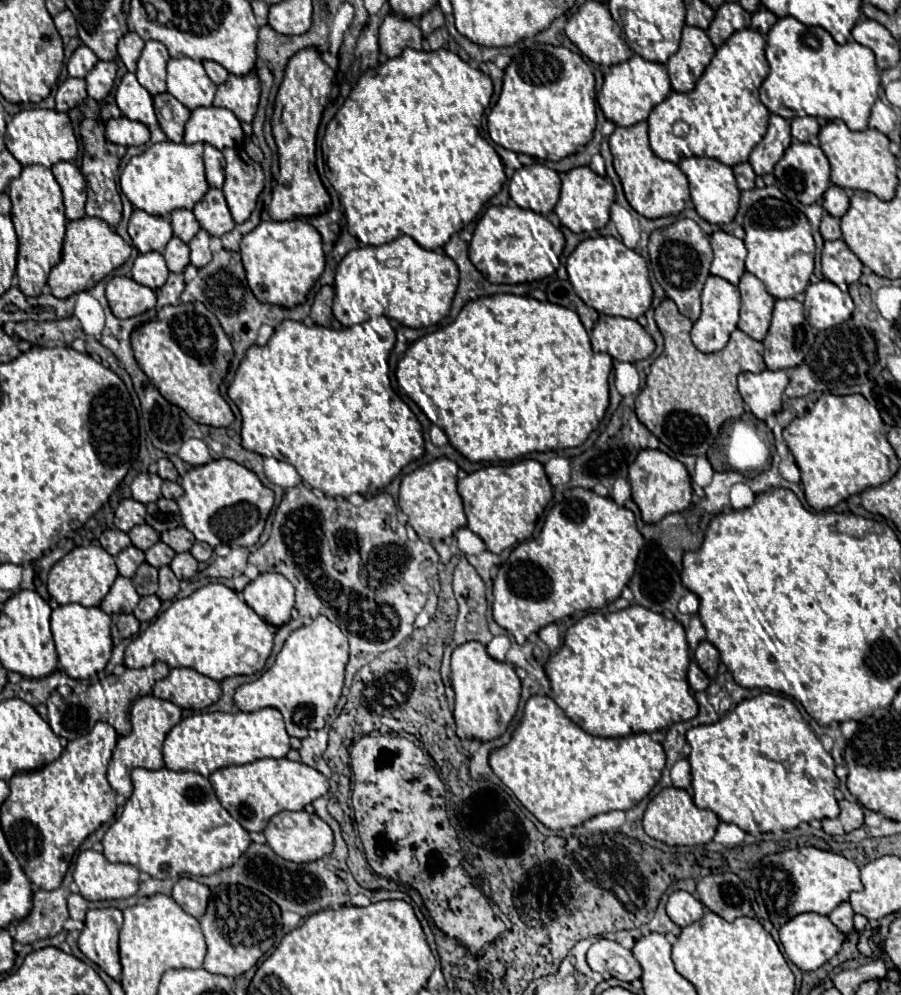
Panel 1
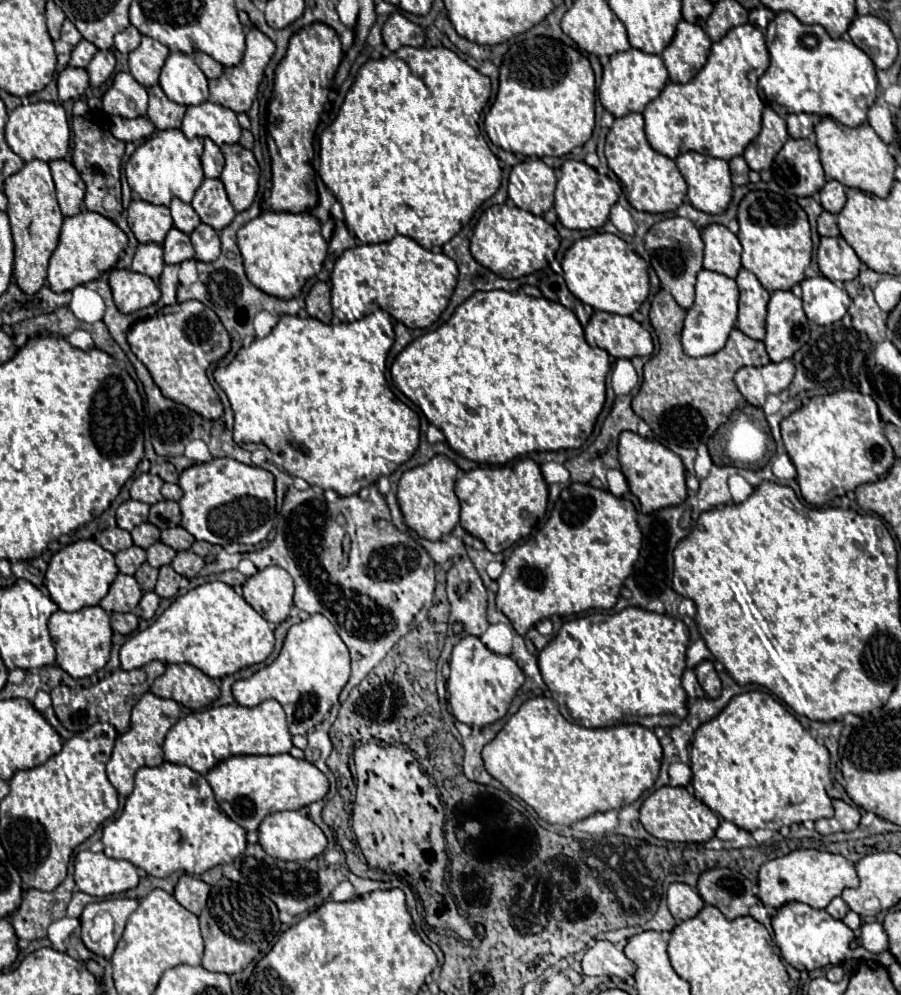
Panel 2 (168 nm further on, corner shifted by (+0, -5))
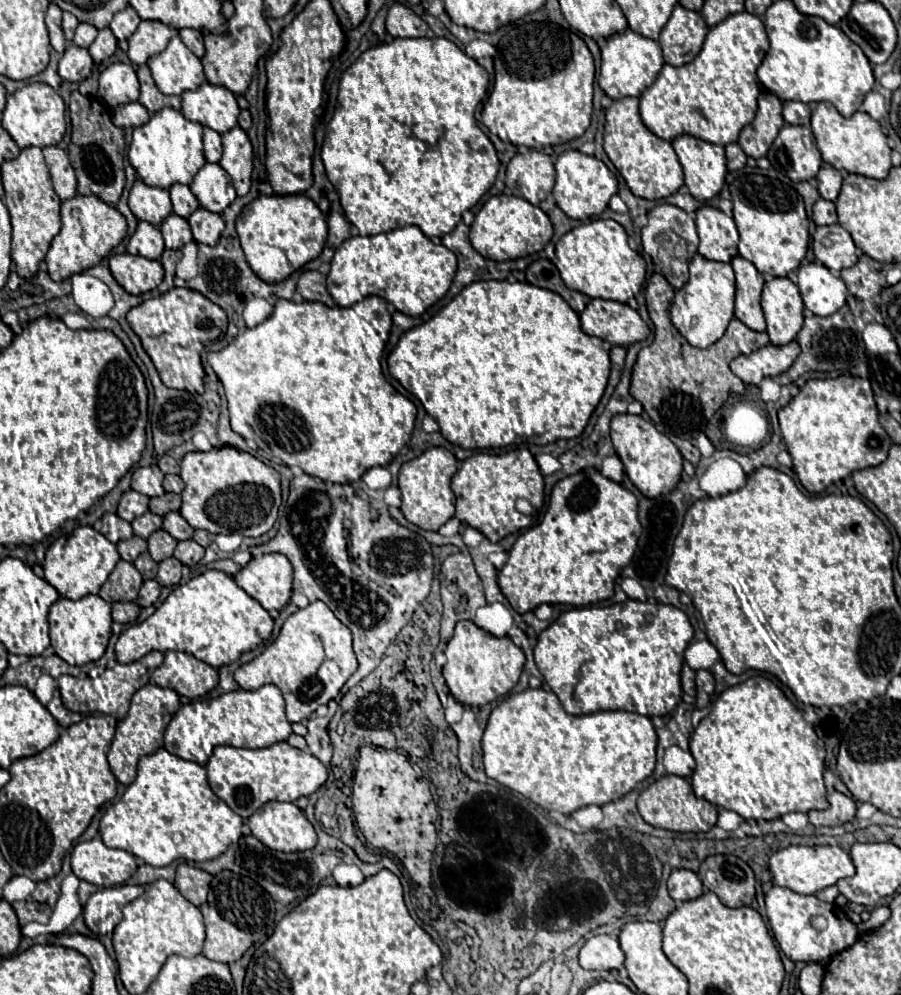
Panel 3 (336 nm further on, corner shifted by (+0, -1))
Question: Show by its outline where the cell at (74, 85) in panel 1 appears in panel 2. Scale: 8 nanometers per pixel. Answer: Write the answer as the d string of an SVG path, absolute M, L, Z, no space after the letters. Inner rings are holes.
M66 67L58 75L58 97L60 97L60 101L78 99L78 97L84 95L88 85L90 85L90 81L88 81L86 69L82 69L82 67Z

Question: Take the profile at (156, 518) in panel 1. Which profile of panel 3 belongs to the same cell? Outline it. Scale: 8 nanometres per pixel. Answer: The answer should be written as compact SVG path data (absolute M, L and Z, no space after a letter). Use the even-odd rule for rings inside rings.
M164 493L162 497L152 497L150 499L150 511L164 517L170 511L180 511L180 495L176 493Z

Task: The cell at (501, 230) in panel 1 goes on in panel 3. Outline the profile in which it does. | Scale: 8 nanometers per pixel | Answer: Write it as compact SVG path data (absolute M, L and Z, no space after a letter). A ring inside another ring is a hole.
M504 193L490 197L470 227L472 247L492 261L512 261L526 255L534 255L548 245L552 235L554 227L540 207L528 203L526 199Z

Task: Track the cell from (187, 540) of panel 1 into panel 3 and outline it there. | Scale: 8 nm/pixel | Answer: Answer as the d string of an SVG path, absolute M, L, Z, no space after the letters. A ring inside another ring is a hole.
M168 513L164 515L164 531L168 531L176 541L184 541L184 539L192 539L194 529L178 515L178 513Z

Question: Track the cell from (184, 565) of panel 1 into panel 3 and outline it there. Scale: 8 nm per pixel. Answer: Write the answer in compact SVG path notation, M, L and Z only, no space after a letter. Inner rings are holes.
M188 539L188 541L180 541L178 543L178 547L176 547L176 551L174 551L174 557L182 563L182 565L196 565L196 563L200 563L200 559L204 557L204 549L196 543L196 541L192 541L192 539Z

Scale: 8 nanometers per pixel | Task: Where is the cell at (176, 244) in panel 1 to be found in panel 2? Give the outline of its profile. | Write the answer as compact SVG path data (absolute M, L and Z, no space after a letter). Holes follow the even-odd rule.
M172 227L168 231L162 247L164 247L164 261L168 265L182 263L182 261L194 257L194 247L190 243L190 237L186 233L182 233L180 229L176 229L176 227Z

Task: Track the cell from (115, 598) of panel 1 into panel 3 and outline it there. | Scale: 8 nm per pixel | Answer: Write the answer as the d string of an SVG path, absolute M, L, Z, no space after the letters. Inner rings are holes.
M118 561L114 571L110 573L108 581L100 589L100 597L108 603L116 601L134 601L142 587L142 577L136 567L128 561Z

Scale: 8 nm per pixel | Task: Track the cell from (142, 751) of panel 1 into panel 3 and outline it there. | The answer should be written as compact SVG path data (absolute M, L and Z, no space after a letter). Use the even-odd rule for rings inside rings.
M154 683L144 685L142 689L138 689L132 697L132 705L128 715L118 723L116 727L116 735L108 753L108 763L112 773L116 775L116 779L122 785L130 785L136 779L136 767L138 767L138 759L144 755L152 755L162 747L162 739L164 739L164 731L170 723L170 719L174 717L174 713L180 709L180 699L178 693L172 689L162 689Z

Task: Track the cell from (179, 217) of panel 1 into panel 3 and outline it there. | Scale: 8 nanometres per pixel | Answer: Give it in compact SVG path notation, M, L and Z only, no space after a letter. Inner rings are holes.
M180 183L172 185L170 187L170 197L172 197L174 213L180 215L180 217L184 217L184 219L188 219L200 207L198 199L192 195L190 187L186 187L186 185L180 185Z

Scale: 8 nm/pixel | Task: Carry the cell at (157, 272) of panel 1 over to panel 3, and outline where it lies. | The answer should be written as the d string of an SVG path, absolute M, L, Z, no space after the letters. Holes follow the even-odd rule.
M140 221L136 233L130 237L128 243L128 253L130 255L140 255L152 261L160 261L162 253L164 253L164 239L158 227Z

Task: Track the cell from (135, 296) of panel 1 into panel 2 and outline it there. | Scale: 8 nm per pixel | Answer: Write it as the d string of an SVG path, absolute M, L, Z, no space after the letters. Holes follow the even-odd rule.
M112 269L110 289L114 295L114 303L122 313L150 307L160 299L158 283L152 277L140 275L130 269Z

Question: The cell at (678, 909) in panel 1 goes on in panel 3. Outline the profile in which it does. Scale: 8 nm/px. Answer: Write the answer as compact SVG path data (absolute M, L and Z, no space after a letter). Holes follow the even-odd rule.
M674 869L668 877L668 893L676 903L698 899L704 893L704 887L696 873L688 869Z

